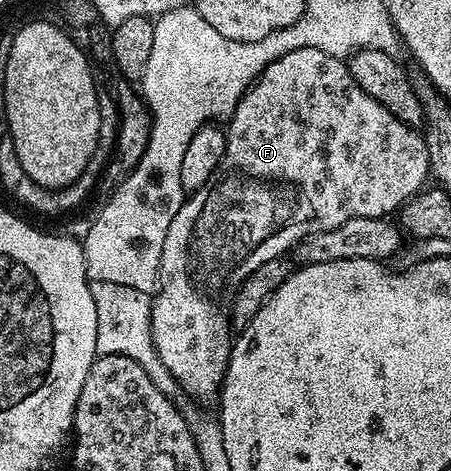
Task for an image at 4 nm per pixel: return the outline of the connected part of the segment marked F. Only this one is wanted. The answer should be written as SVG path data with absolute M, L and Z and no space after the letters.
M297 48L293 52L285 52L285 56L273 60L273 64L264 68L250 88L239 97L237 108L226 123L225 133L227 135L225 156L215 170L213 181L206 182L201 189L194 191L184 201L177 216L173 216L173 224L169 224L169 232L165 232L165 248L161 248L159 265L159 288L155 291L151 303L151 335L153 344L157 348L157 356L161 356L161 364L165 364L165 368L169 368L169 372L175 377L180 391L184 395L187 393L191 397L188 399L199 404L204 404L203 402L209 401L211 397L212 401L223 389L223 377L231 359L233 345L231 303L228 299L238 290L245 276L249 276L249 272L257 272L257 268L261 268L265 260L286 255L295 243L309 237L310 234L337 228L337 224L345 224L345 220L385 218L394 215L404 202L414 198L424 189L423 181L428 181L431 168L426 137L418 129L406 126L404 122L397 120L397 116L393 116L389 108L385 108L380 102L373 100L373 96L366 94L357 84L357 80L353 80L353 76L347 71L344 59L335 58L317 48Z

